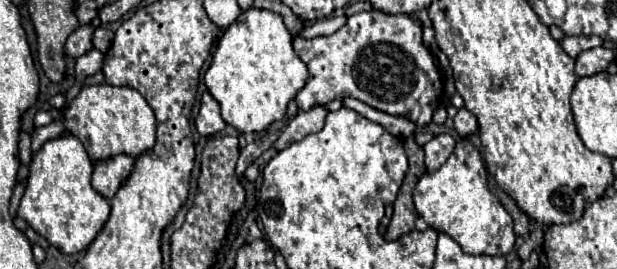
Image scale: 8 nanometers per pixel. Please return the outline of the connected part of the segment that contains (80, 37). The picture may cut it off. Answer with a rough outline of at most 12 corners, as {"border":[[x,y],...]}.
{"border":[[80,25],[68,35],[66,55],[80,57],[94,49],[94,25]]}

